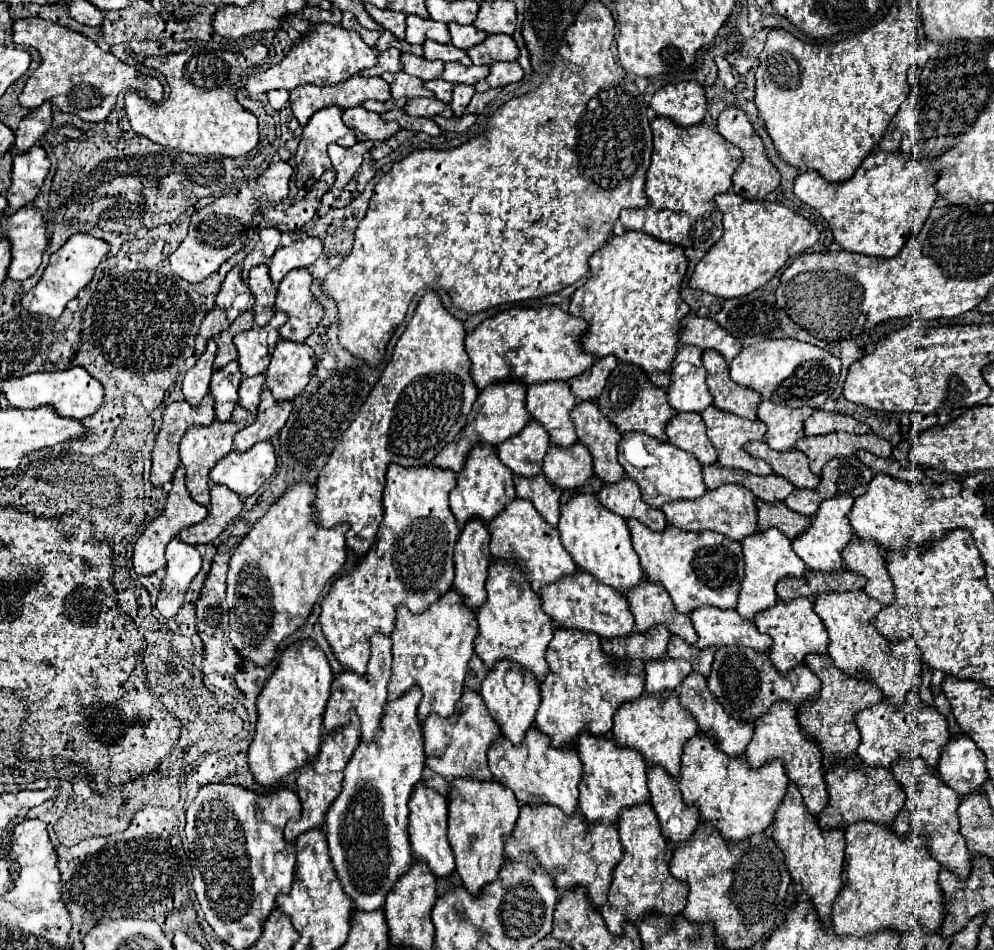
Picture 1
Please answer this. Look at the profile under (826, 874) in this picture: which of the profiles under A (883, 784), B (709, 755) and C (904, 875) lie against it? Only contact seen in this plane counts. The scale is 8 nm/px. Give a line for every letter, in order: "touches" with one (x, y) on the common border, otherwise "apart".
A: touches (827, 828)
B: touches (781, 800)
C: touches (841, 877)

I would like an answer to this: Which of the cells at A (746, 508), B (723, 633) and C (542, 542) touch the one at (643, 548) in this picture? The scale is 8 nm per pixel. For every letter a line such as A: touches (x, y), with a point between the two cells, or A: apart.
A: touches (703, 530)
B: touches (712, 606)
C: apart

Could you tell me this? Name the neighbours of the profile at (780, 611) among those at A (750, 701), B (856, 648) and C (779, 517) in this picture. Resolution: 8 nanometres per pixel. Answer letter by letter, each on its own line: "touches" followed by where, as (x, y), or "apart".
A: touches (777, 668)
B: touches (822, 622)
C: apart

